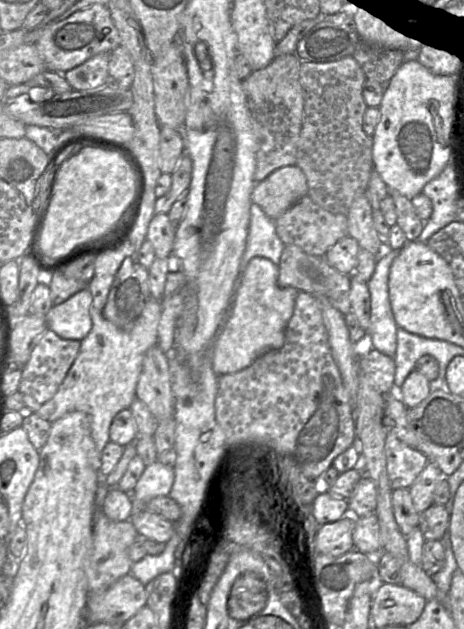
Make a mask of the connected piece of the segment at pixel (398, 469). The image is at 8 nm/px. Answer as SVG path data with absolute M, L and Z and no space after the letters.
M388 433L384 443L386 469L392 490L408 488L427 465L428 458L421 451Z

